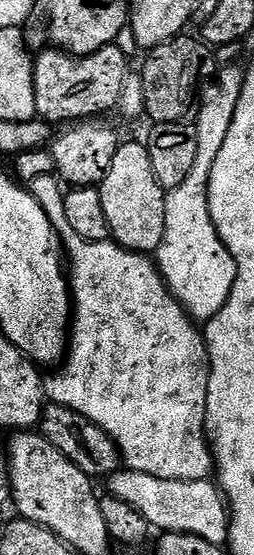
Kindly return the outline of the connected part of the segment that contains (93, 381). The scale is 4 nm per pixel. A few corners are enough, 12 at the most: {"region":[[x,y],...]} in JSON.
{"region":[[86,241],[55,405],[162,481],[214,471],[208,344],[147,254]]}

